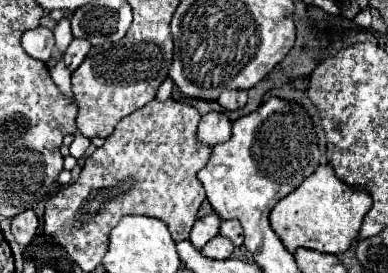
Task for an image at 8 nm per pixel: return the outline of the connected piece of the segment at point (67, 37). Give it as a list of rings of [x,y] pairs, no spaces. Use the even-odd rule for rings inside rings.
[[[67,18],[60,20],[53,29],[55,46],[60,54],[63,54],[73,39],[70,21]]]

